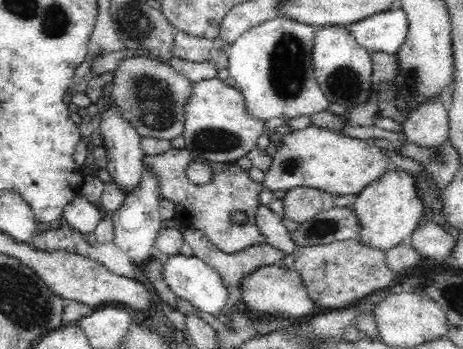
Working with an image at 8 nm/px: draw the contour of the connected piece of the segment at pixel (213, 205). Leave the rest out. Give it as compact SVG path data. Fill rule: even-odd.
M185 148L170 150L160 155L144 155L143 166L156 175L159 184L159 194L164 200L169 200L176 207L175 216L181 224L191 225L226 254L240 252L252 244L266 244L255 221L260 203L259 193L265 189L263 183L255 183L250 179L249 172L243 170L238 163L219 163L208 160L207 166L213 171L213 177L206 184L196 185L190 182L187 169L196 157ZM244 212L248 222L234 224L230 221L230 214Z

